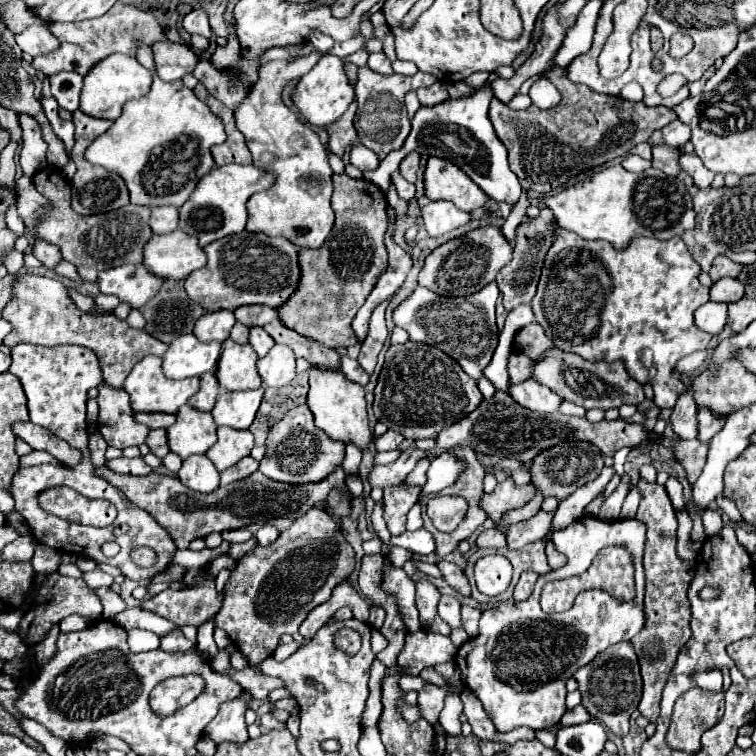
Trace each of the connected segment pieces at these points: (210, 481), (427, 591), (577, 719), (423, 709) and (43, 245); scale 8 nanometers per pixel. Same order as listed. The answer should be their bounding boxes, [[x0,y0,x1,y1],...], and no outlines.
[[177,456,219,492],[417,580,451,636],[561,706,589,726],[419,684,447,726],[31,238,61,270]]

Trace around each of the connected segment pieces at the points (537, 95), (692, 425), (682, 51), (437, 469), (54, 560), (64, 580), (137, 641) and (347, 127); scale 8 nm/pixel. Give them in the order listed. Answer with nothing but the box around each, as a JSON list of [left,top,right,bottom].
[[529,78,561,110],[669,388,697,440],[669,32,693,58],[419,452,467,500],[31,544,61,572],[19,572,101,644],[127,628,159,652],[327,102,357,156]]

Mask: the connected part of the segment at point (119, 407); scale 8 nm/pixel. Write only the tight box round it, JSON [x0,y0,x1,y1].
[99,382,149,448]

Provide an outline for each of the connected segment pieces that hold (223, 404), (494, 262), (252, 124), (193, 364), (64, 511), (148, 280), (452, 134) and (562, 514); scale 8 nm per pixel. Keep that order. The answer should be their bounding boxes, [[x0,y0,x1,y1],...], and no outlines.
[[211,388,263,430],[419,226,511,296],[235,34,333,248],[163,334,221,378],[38,486,117,526],[97,264,163,308],[365,88,521,204],[551,466,615,530]]

